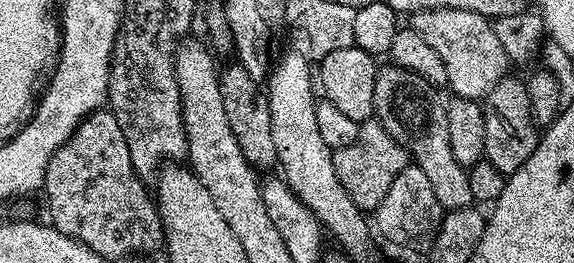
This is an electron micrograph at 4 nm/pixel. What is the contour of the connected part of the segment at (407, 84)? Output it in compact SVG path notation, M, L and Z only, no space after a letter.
M393 63L387 67L377 71L374 82L374 116L379 127L389 141L397 140L412 155L411 163L426 174L441 208L453 212L459 208L473 207L469 169L463 168L458 158L454 158L454 150L450 150L450 122L445 101L436 97L437 89L433 85L410 70Z

